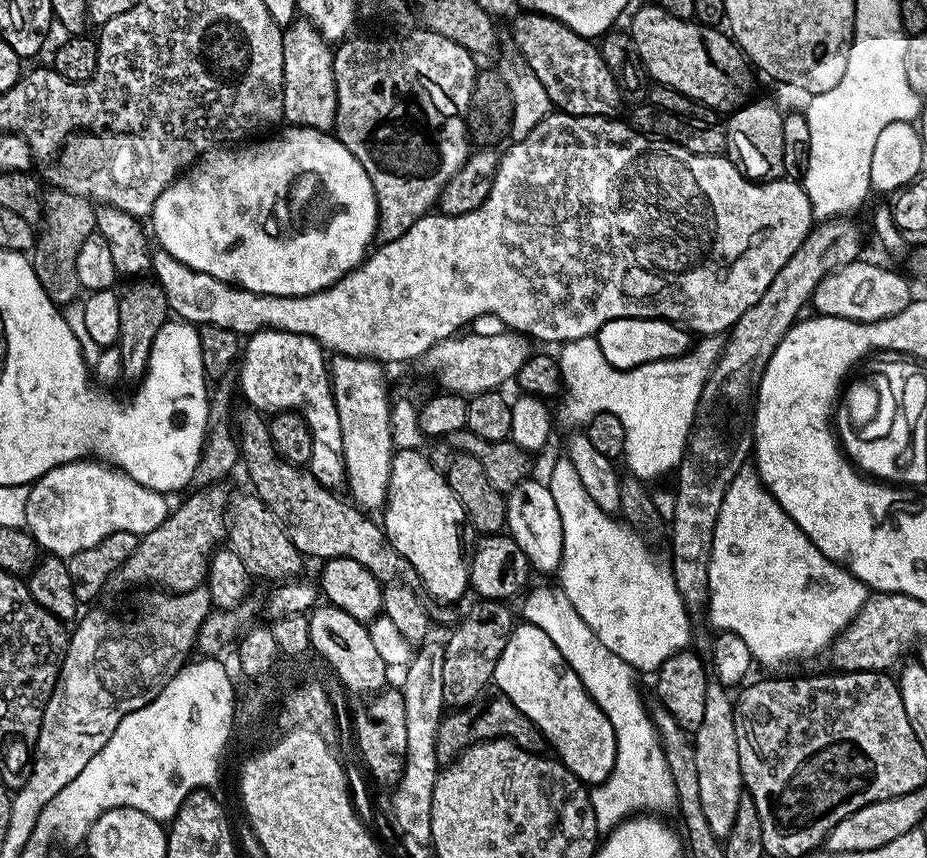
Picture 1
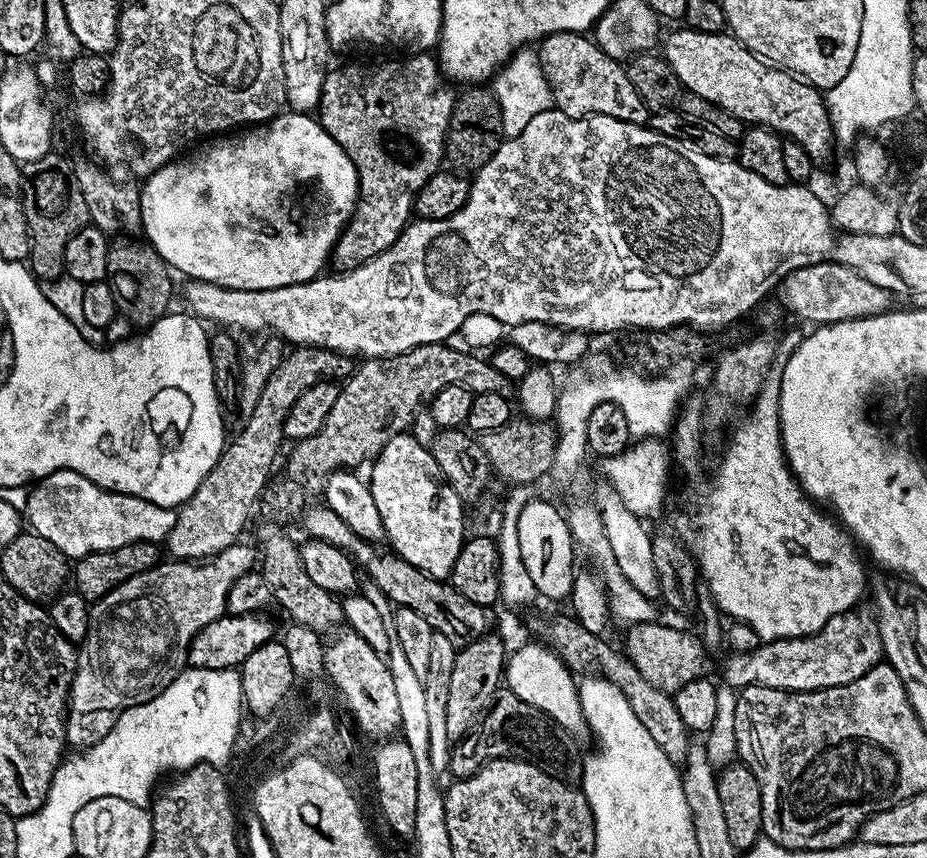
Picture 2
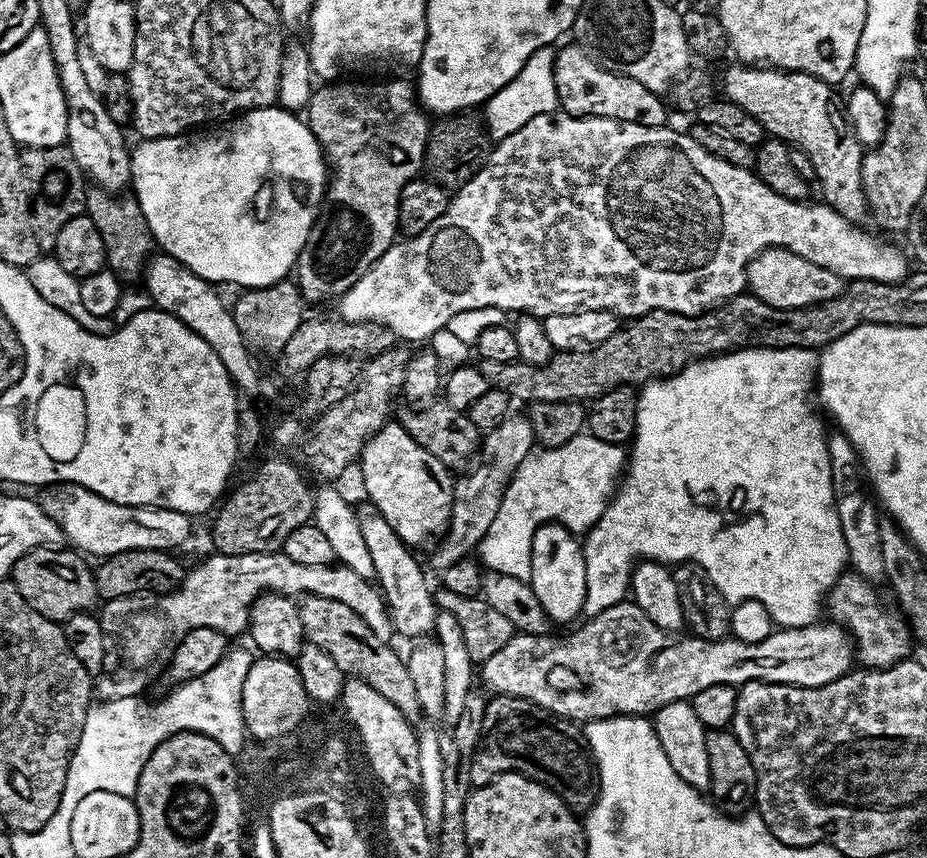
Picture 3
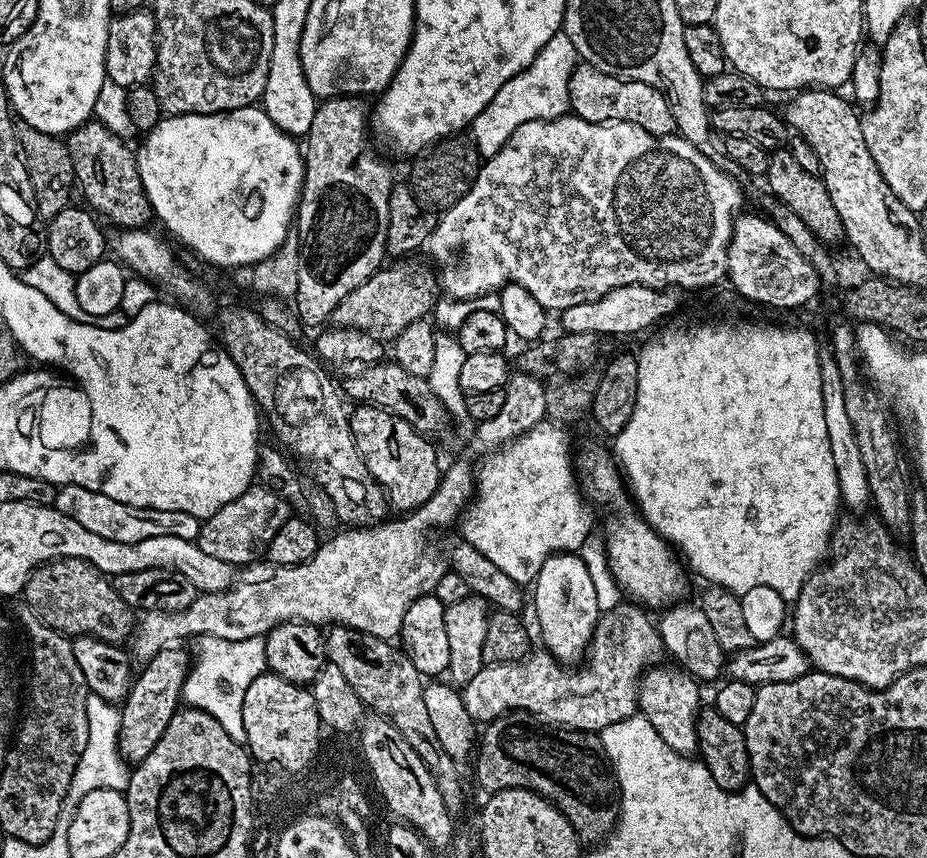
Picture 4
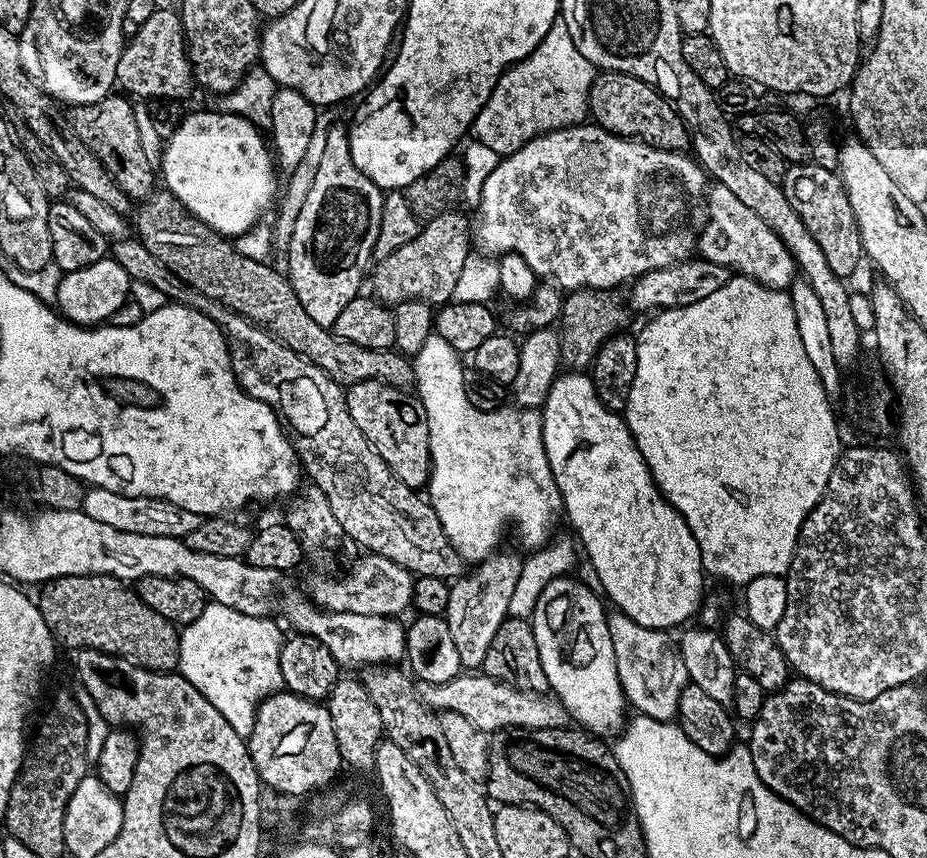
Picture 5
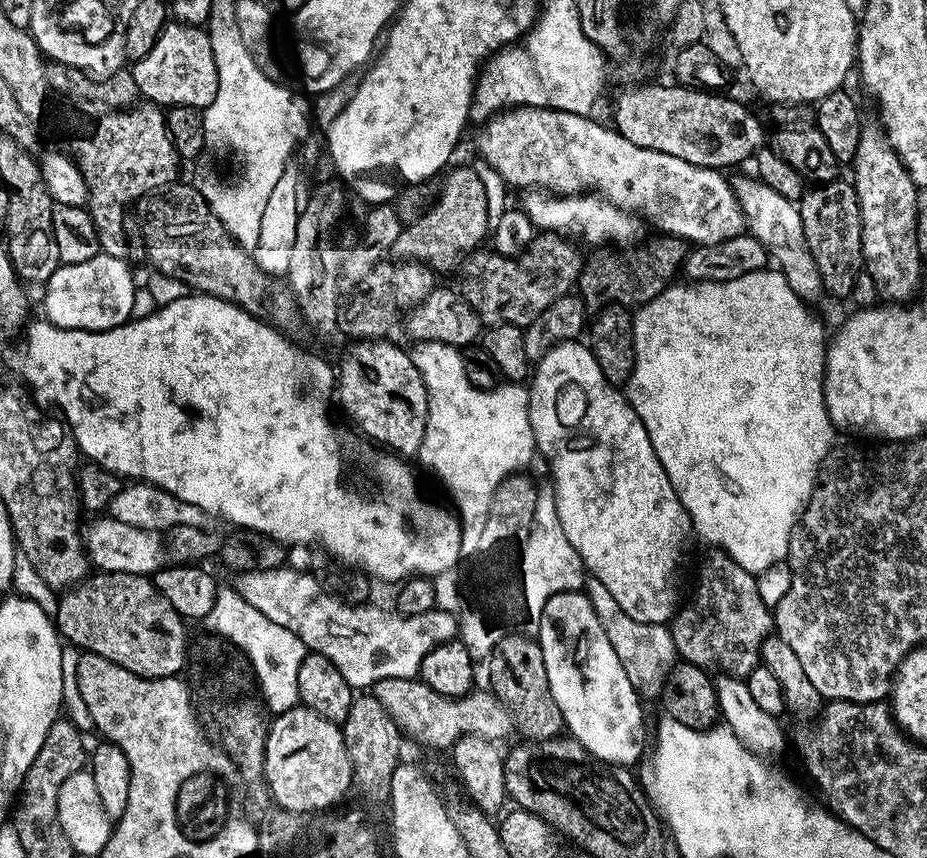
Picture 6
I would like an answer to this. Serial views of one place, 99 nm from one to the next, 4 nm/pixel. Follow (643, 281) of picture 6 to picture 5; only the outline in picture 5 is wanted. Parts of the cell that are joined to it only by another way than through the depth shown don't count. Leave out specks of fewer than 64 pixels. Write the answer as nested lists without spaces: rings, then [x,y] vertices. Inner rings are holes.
[[[578,288],[563,297],[558,317],[558,324],[561,324],[560,358],[569,369],[587,369],[596,359],[601,346],[617,332],[629,327],[627,314],[620,309],[619,302],[611,295],[613,293],[608,290]]]

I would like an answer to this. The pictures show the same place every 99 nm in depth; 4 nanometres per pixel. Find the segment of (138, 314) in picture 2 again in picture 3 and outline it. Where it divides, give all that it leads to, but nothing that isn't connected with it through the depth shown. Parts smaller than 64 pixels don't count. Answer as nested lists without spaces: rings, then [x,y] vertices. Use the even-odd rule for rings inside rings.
[[[103,190],[89,191],[86,215],[92,219],[94,226],[98,226],[98,234],[102,234],[107,271],[124,282],[139,281],[154,252],[152,231],[146,222],[146,214],[142,214],[142,206],[138,206],[135,198],[120,199],[124,198],[110,198],[109,193]]]

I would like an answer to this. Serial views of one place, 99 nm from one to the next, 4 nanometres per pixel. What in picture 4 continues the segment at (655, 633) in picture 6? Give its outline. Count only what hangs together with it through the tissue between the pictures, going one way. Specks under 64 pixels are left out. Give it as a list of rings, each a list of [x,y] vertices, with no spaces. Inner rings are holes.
[[[652,666],[640,678],[638,689],[638,708],[648,719],[650,726],[658,730],[658,738],[670,746],[670,750],[681,754],[692,754],[696,746],[696,713],[702,707],[700,701],[701,685],[682,670]]]

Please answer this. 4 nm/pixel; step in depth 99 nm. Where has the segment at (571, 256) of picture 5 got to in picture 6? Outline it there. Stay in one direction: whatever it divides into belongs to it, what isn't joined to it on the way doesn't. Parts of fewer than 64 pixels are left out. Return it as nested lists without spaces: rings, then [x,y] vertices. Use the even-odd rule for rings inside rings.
[[[528,190],[523,196],[522,212],[533,229],[548,234],[563,234],[568,238],[581,236],[586,243],[596,244],[592,246],[607,245],[604,243],[610,239],[616,246],[632,246],[641,239],[641,217],[612,204],[599,194],[553,194],[543,190]]]

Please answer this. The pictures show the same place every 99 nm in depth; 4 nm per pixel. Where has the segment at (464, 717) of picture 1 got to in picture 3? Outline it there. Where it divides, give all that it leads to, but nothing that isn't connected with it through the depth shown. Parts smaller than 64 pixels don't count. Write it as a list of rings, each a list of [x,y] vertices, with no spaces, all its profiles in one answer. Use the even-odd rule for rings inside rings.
[[[497,695],[491,699],[484,705],[480,745],[470,762],[472,785],[489,784],[504,772],[520,772],[526,778],[552,788],[573,812],[587,813],[598,795],[598,773],[589,749],[570,733],[555,728],[544,709],[529,700]]]

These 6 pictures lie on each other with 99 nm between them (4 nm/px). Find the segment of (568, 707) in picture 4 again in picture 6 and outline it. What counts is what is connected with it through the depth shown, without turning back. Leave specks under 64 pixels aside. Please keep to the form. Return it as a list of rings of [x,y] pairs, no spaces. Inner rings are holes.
[[[382,678],[372,685],[370,694],[382,704],[386,714],[409,741],[417,740],[428,748],[451,750],[463,736],[500,742],[503,736],[514,732],[514,721],[508,708],[488,690],[473,690],[461,697],[443,696],[420,678]]]

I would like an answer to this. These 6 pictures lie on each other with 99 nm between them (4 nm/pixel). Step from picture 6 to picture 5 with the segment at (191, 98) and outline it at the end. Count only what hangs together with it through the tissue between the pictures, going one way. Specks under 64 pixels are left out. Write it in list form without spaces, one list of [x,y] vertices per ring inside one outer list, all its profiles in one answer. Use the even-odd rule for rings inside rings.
[[[157,7],[150,18],[125,43],[116,67],[116,84],[124,87],[129,97],[183,98],[194,88],[192,66],[186,51],[184,30],[180,26],[179,11]]]

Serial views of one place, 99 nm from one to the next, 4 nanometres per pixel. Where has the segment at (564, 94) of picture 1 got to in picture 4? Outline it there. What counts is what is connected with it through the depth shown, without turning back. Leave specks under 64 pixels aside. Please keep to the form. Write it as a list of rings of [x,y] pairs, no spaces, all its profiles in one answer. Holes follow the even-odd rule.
[[[583,62],[577,63],[572,72],[568,87],[568,102],[571,111],[578,118],[595,124],[607,124],[621,120],[634,126],[642,126],[655,136],[673,135],[676,123],[672,117],[672,105],[668,97],[658,88],[633,80],[619,80],[613,76],[602,74],[594,66]]]

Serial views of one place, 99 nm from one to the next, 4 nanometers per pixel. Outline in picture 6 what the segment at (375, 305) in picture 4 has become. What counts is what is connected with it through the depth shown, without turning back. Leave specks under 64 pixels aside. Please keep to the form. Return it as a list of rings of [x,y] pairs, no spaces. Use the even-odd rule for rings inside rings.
[[[454,168],[443,177],[440,195],[428,212],[422,214],[418,222],[401,227],[390,253],[393,261],[417,260],[419,264],[428,265],[433,272],[443,274],[451,268],[452,271],[459,269],[464,257],[483,245],[480,243],[484,235],[490,232],[488,192],[484,189],[484,180],[472,168]]]

